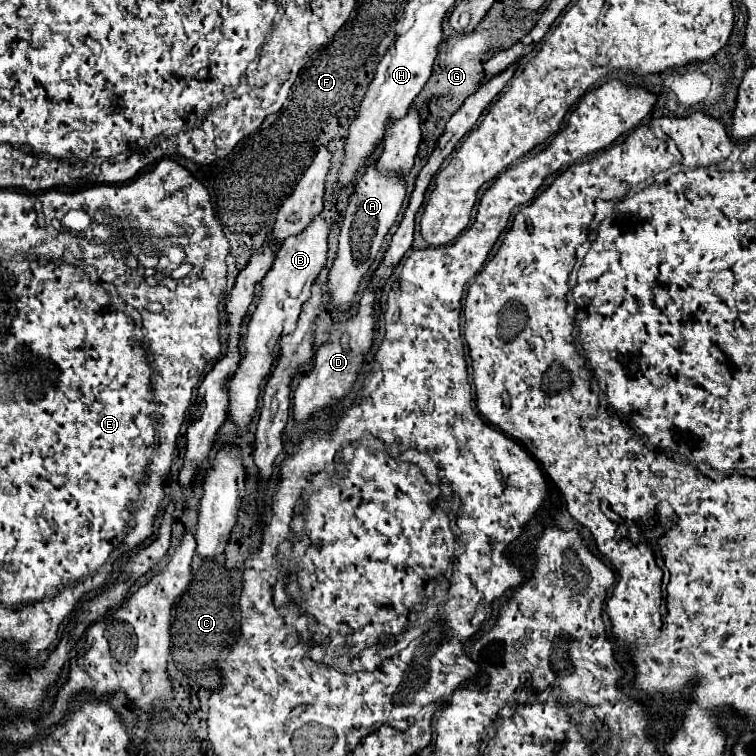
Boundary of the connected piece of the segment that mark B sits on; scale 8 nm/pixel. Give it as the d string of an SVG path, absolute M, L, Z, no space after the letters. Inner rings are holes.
M316 217L306 231L302 231L296 237L288 237L282 243L280 251L276 253L276 259L270 271L264 275L264 281L260 283L262 291L260 291L258 305L252 311L250 321L246 325L244 355L238 361L236 371L226 379L228 403L230 403L228 415L230 415L230 421L240 429L246 429L256 413L260 385L268 377L274 359L280 355L280 337L294 331L300 315L300 307L310 297L310 287L326 265L328 233L330 233L328 223L322 217Z

